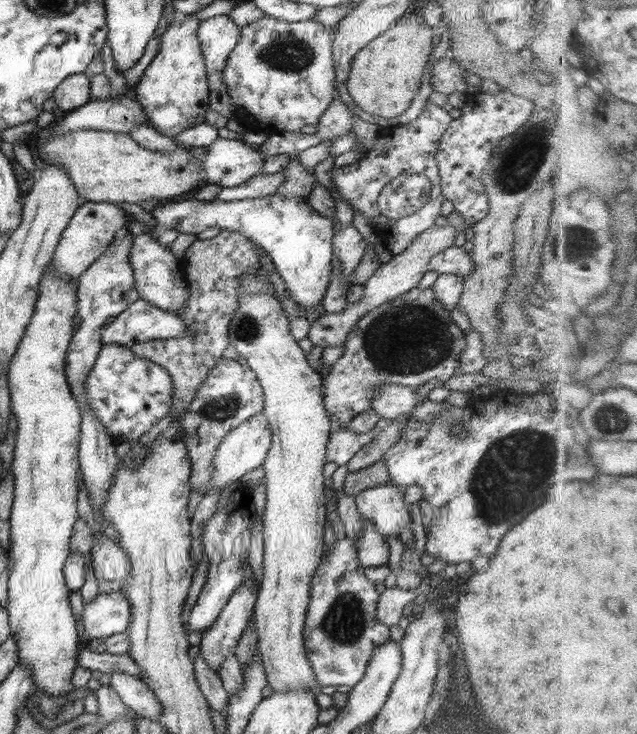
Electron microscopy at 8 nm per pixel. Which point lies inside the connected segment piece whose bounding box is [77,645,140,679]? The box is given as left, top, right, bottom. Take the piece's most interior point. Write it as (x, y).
(104, 662)

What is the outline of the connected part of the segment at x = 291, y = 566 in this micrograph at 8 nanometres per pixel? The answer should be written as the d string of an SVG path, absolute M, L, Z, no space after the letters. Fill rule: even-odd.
M246 273L241 278L238 291L238 308L229 322L229 344L246 358L262 385L265 406L262 412L268 417L272 431L272 444L261 464L266 477L266 513L263 516L263 576L253 614L254 628L258 634L258 651L262 655L262 668L266 680L274 691L304 689L315 695L321 692L314 669L310 666L308 650L304 645L305 616L309 608L310 583L325 553L324 524L328 498L322 469L327 463L327 444L333 431L331 420L324 408L322 375L311 367L304 350L290 333L282 299L269 295L270 274Z

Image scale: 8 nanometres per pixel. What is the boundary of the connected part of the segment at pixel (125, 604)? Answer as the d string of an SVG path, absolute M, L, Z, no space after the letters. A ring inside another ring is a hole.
M116 588L111 593L99 594L98 597L94 597L94 601L84 603L81 621L84 626L84 637L90 639L93 644L106 637L126 633L130 622L130 602L126 600L126 595Z

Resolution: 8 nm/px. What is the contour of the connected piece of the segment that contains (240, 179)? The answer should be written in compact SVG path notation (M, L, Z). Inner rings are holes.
M219 137L204 156L207 183L218 187L238 187L263 172L260 152L241 140Z

